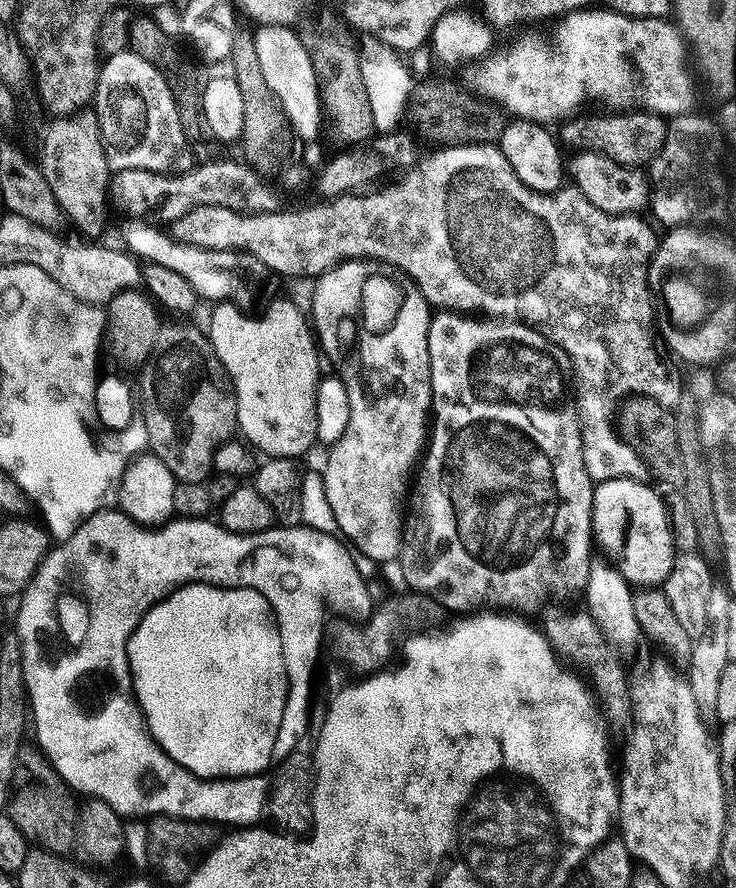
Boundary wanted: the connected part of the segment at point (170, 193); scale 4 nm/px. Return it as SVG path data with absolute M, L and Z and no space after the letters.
M200 162L183 174L122 170L111 177L110 200L120 205L122 211L129 212L132 218L148 218L140 216L153 212L157 221L171 222L195 207L214 206L212 200L220 200L220 168L205 168Z

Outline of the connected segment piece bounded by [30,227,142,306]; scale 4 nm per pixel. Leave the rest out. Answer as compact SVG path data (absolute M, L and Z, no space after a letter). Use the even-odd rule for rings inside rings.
M44 227L40 232L40 242L30 242L30 264L38 266L38 270L46 270L46 274L50 274L50 278L54 278L54 282L58 282L62 290L74 294L74 298L87 304L104 306L114 298L117 292L125 292L127 288L136 288L141 283L141 265L128 254L124 254L120 260L119 247L116 247L117 249L103 248L100 242L75 244L72 240L63 240L58 233L59 231ZM100 260L104 260L104 284L108 289L100 288L99 282L96 281L96 271L100 268Z

